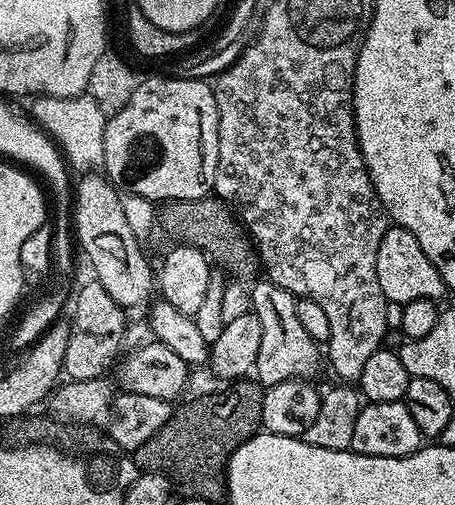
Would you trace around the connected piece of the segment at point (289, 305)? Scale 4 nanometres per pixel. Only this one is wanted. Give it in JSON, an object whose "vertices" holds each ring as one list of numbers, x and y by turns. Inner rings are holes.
{"vertices":[[261,280,251,289,251,312,256,315,263,327,255,370,256,380,262,386,268,387,284,381,315,378,313,376,320,371,321,365,323,367,323,353,318,342,313,341,311,335,307,335,307,330,299,324,299,315,295,315,298,298,276,285,274,281]]}

